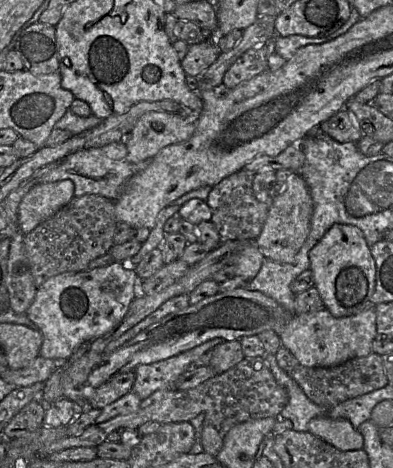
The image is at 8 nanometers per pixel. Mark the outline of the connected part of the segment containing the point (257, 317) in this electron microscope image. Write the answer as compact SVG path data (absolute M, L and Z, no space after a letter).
M247 287L217 293L165 316L114 352L86 352L65 368L61 377L62 398L84 403L85 388L97 388L114 375L133 371L138 365L168 359L214 338L234 341L245 336L258 335L266 330L276 332L282 346L302 365L333 367L373 352L372 344L377 337L376 311L375 306L370 306L358 314L345 317L335 317L326 308L311 313L295 314L286 310L273 298Z

